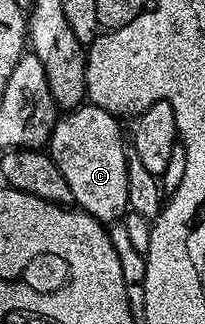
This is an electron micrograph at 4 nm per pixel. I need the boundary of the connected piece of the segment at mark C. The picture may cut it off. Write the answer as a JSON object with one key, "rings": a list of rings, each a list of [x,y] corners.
{"rings":[[[80,105],[64,117],[56,118],[55,128],[51,130],[49,154],[51,160],[61,169],[65,181],[69,181],[69,189],[73,193],[78,210],[86,211],[98,223],[111,225],[111,222],[122,220],[127,214],[127,198],[129,197],[129,177],[127,176],[127,153],[125,131],[119,128],[120,120],[111,112],[94,105]]]}

